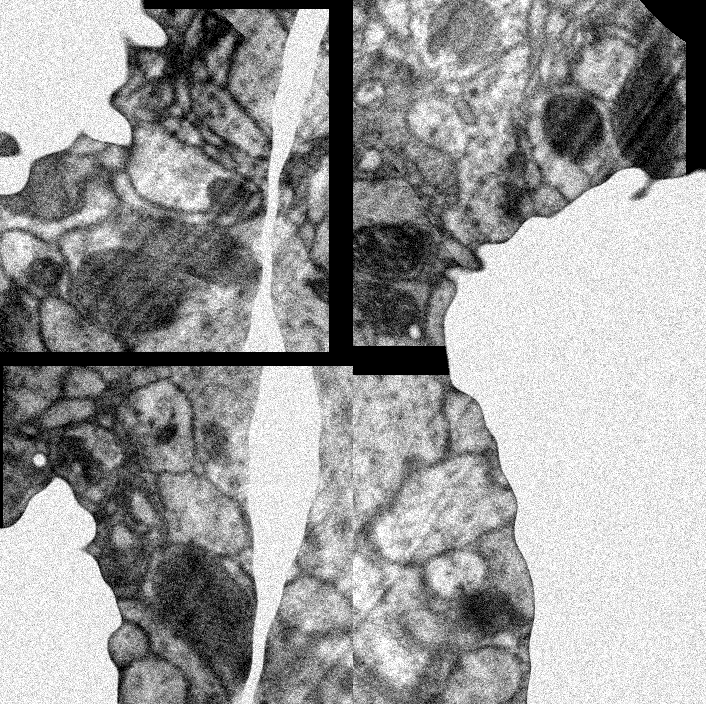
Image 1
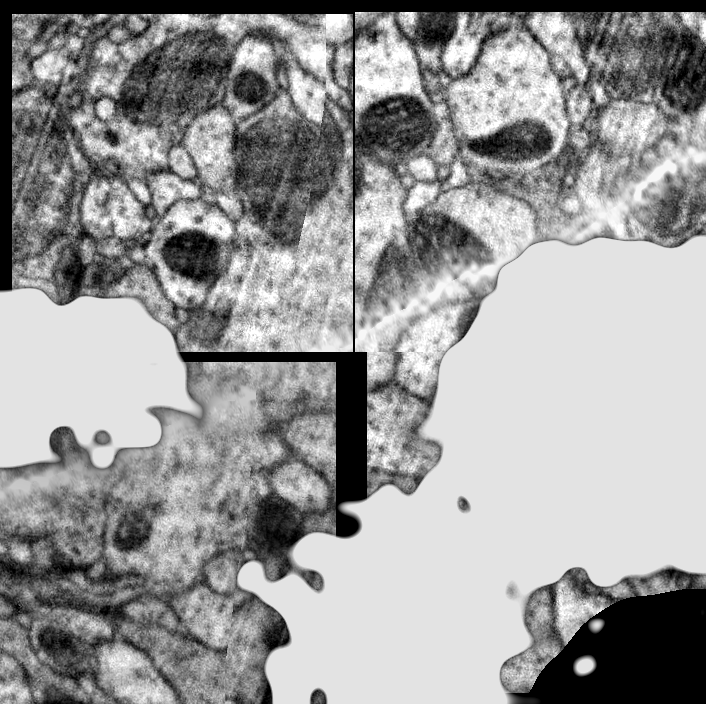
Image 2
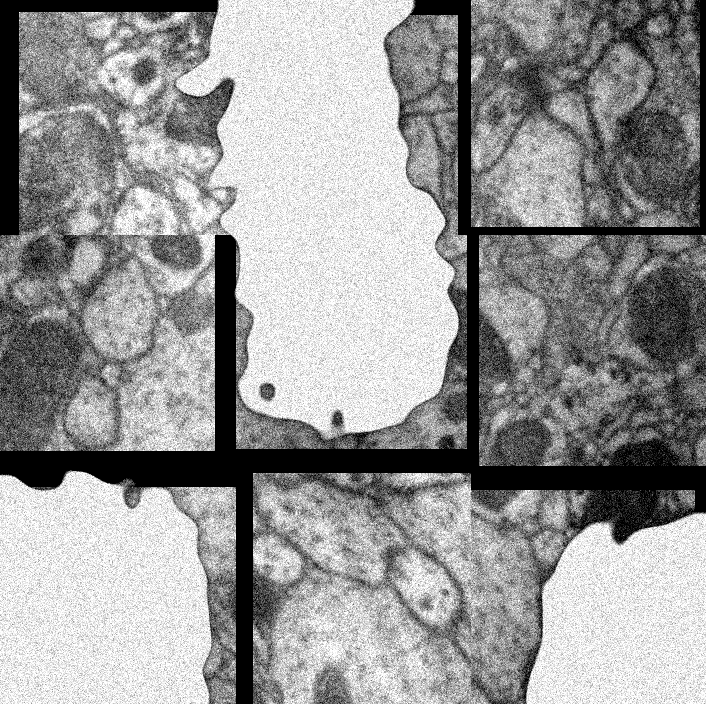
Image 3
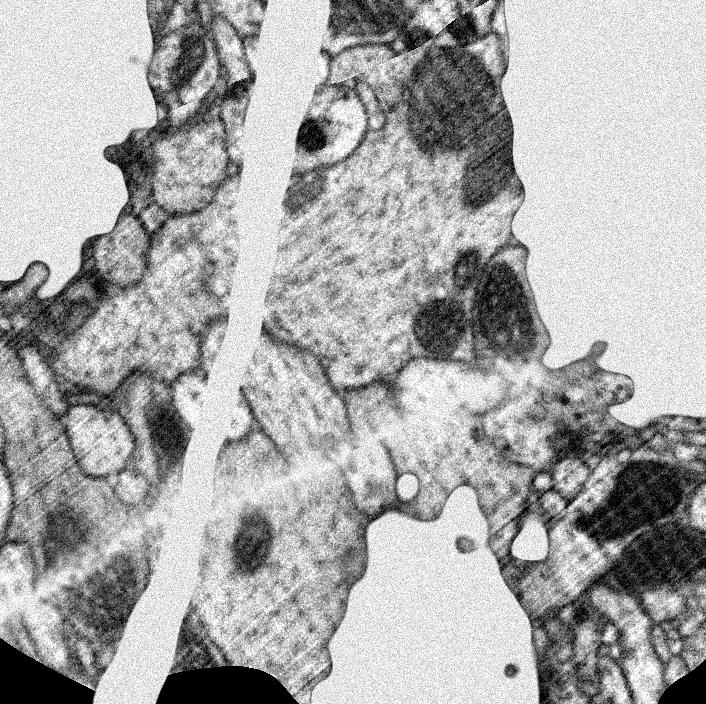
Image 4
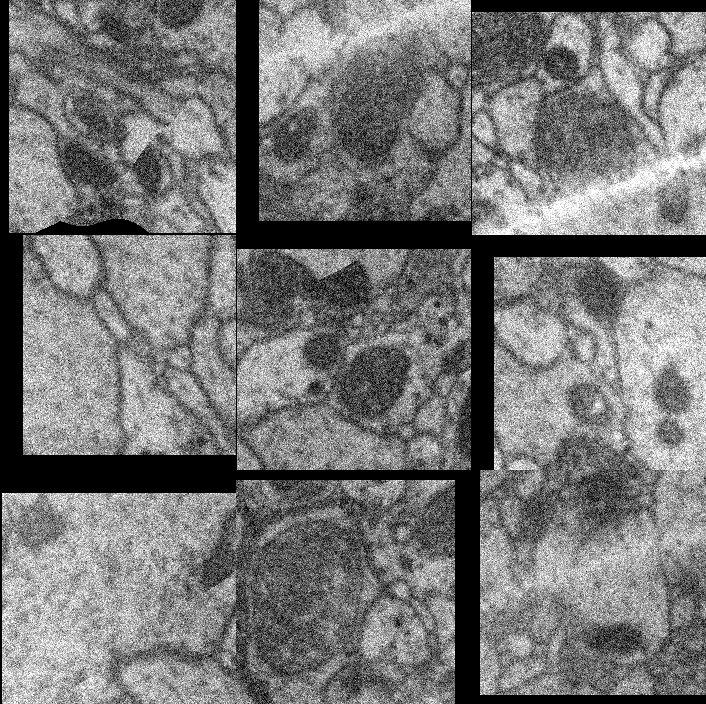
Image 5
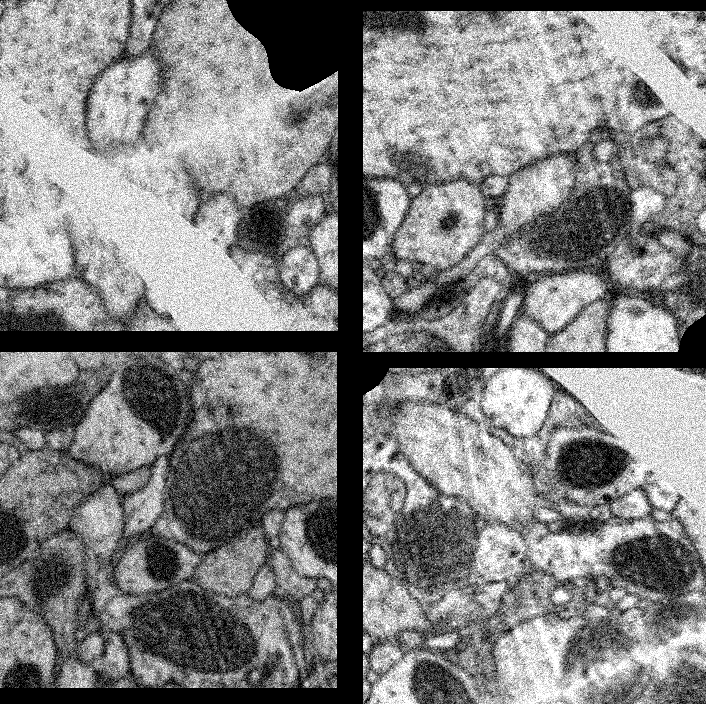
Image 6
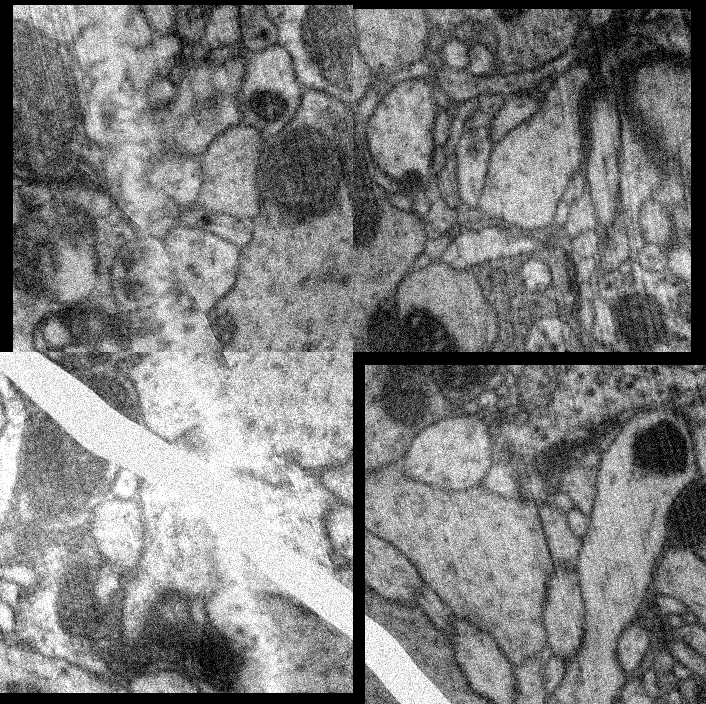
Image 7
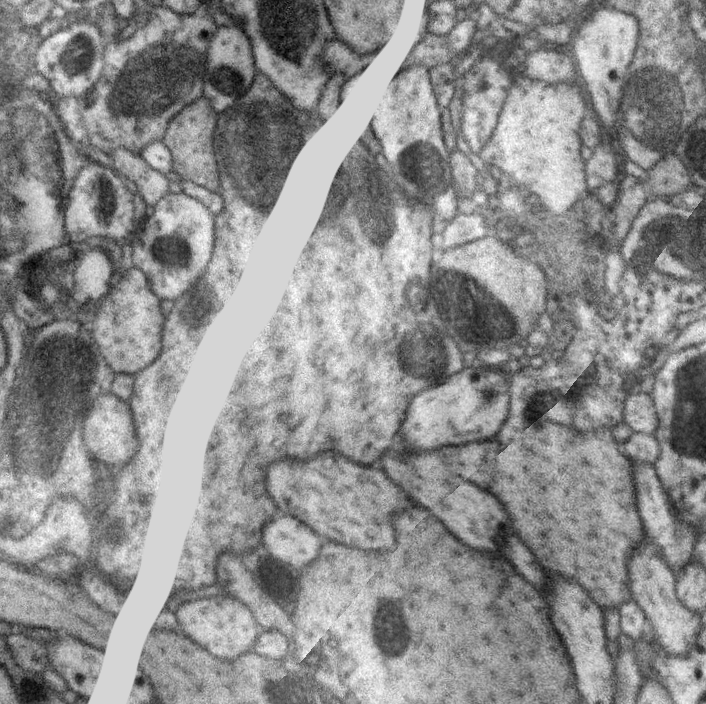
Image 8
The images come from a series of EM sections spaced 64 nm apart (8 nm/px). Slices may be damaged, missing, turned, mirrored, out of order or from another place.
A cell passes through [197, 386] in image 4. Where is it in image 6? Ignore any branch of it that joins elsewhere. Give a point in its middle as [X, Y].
[215, 231]

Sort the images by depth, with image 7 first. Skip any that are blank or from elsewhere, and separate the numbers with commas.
7, 1, 4, 8, 3, 5, 2, 6

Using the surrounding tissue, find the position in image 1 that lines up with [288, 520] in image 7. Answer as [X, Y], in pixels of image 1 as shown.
[427, 512]

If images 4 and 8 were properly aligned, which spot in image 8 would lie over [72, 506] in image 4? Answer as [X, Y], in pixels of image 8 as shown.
[235, 690]

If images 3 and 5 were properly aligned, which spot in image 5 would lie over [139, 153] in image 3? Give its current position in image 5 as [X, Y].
[388, 562]

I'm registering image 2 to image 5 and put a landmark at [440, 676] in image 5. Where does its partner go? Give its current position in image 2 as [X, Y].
[164, 243]

